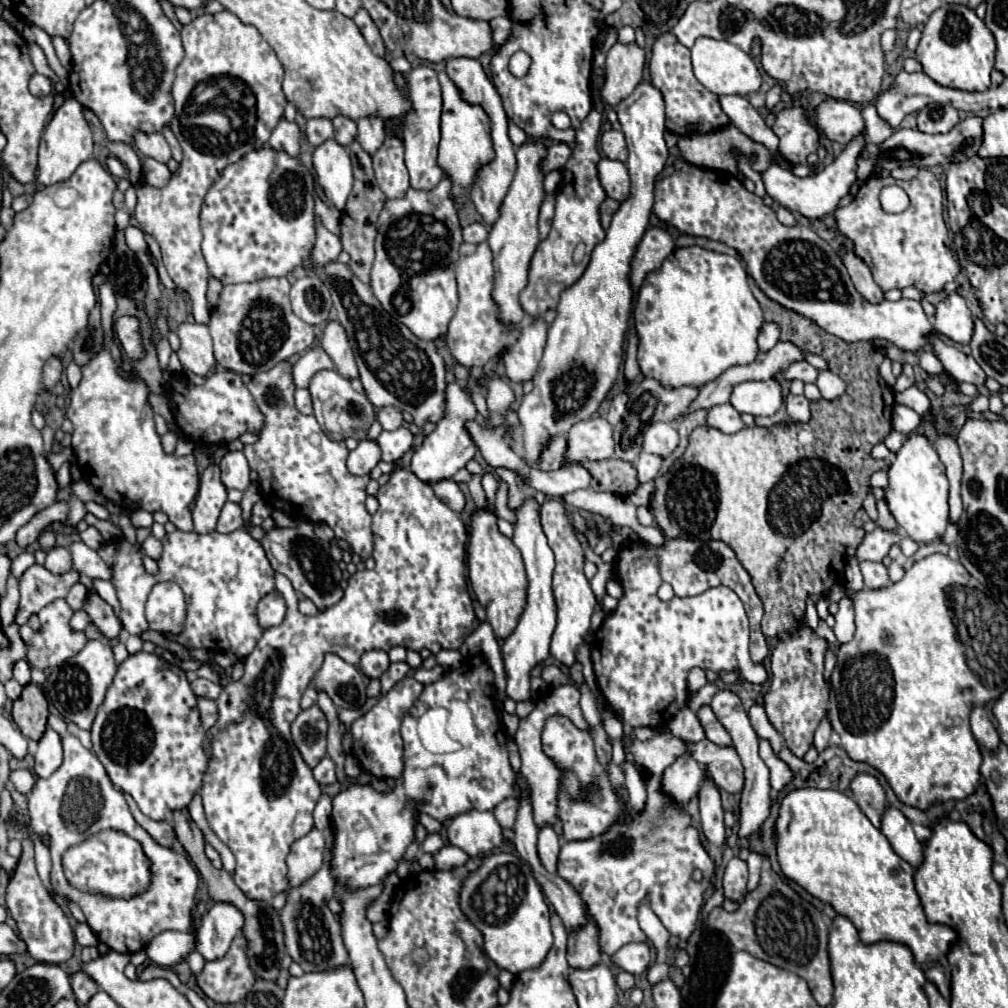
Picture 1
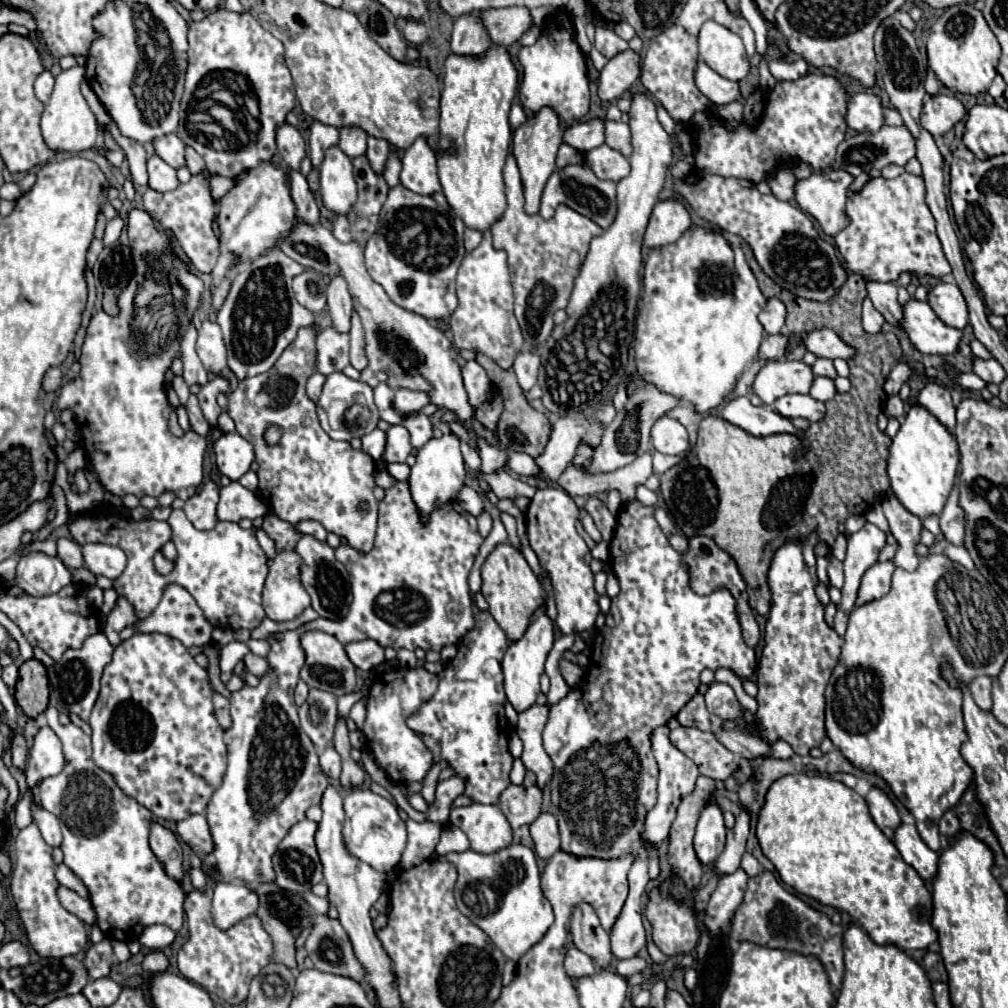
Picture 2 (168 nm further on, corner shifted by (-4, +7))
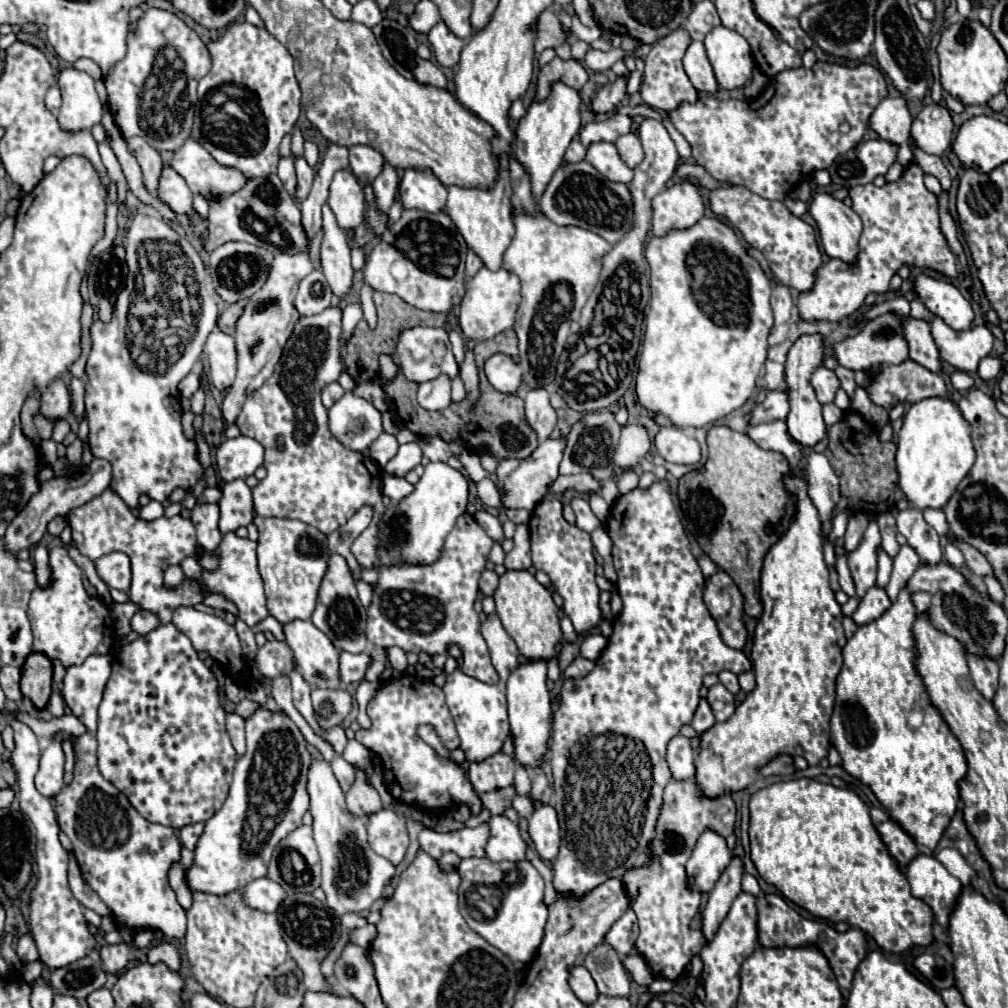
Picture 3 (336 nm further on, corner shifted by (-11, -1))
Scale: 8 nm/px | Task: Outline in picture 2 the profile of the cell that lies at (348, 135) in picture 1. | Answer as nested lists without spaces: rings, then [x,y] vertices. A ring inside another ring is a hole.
[[[341,127],[339,129],[339,147],[349,155],[349,157],[359,157],[365,155],[367,151],[367,133],[361,131],[359,127]]]

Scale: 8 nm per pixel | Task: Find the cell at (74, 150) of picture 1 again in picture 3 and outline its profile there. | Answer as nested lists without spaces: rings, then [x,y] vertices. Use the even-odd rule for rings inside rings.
[[[74,67],[62,69],[58,75],[62,91],[62,107],[58,121],[66,131],[90,129],[102,119],[102,103],[94,89],[94,79]]]

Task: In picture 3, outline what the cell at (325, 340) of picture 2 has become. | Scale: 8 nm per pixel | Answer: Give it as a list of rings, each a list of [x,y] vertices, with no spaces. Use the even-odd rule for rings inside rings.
[[[354,301],[354,303],[348,303],[344,307],[344,317],[342,317],[342,327],[344,327],[344,335],[342,335],[342,345],[348,341],[348,337],[352,335],[356,323],[362,319],[362,305],[360,301]]]

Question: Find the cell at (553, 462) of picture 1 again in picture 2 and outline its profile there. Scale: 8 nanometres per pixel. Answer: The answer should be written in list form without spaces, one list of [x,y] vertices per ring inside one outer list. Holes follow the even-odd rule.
[[[477,353],[477,361],[485,367],[485,371],[487,371],[487,375],[491,377],[495,389],[501,391],[503,397],[505,397],[505,411],[503,411],[501,421],[499,421],[499,427],[497,427],[497,433],[499,433],[501,443],[503,443],[509,451],[523,451],[523,453],[529,453],[531,457],[541,455],[541,451],[545,451],[545,443],[549,441],[551,421],[549,421],[543,413],[535,411],[535,409],[527,403],[527,399],[521,395],[521,387],[519,387],[517,379],[515,379],[515,373],[513,373],[513,371],[503,371],[503,369],[497,367],[489,357],[485,357],[485,355],[481,355],[481,353]]]

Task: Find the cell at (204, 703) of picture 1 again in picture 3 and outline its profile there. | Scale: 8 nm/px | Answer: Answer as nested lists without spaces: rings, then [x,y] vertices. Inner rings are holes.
[[[228,713],[226,717],[226,729],[228,729],[228,735],[232,739],[232,745],[236,749],[236,755],[244,755],[246,751],[246,741],[244,741],[244,719],[236,713]]]

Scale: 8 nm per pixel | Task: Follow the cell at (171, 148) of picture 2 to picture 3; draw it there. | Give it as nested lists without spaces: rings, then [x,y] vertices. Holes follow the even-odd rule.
[[[188,139],[184,147],[174,153],[170,165],[186,179],[192,193],[202,195],[206,201],[224,199],[240,191],[240,187],[244,187],[248,181],[234,167],[216,163],[216,159],[212,159],[212,155],[208,155],[208,151],[194,139]]]

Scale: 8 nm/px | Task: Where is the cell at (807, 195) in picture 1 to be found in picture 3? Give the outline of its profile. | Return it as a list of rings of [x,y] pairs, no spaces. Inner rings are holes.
[[[816,193],[810,201],[810,215],[818,225],[820,241],[826,255],[848,265],[856,263],[862,221],[852,211],[852,207],[846,207],[830,193]]]

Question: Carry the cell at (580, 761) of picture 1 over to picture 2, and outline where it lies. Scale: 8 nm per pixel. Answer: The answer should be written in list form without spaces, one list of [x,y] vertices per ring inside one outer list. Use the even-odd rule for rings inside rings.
[[[639,501],[621,507],[609,545],[609,565],[619,579],[621,591],[611,603],[603,631],[593,639],[587,677],[573,687],[567,697],[551,705],[543,729],[543,747],[555,763],[549,787],[551,803],[557,809],[561,849],[573,855],[617,859],[631,851],[633,841],[641,835],[645,815],[657,799],[659,771],[651,753],[651,731],[659,725],[667,725],[697,693],[703,669],[715,671],[725,667],[741,679],[753,677],[757,669],[755,651],[743,641],[737,599],[733,599],[727,587],[709,595],[693,593],[681,555],[669,545],[667,535],[651,513],[653,507],[645,507]]]

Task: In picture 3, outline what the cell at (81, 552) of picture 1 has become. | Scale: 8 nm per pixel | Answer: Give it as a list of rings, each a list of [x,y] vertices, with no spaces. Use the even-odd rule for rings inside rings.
[[[108,553],[96,561],[98,575],[108,587],[114,587],[118,591],[130,589],[130,559],[124,553]]]

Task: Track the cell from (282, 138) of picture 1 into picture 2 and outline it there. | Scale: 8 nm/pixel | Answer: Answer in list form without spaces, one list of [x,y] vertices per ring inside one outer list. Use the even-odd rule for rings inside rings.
[[[283,123],[277,129],[277,151],[283,159],[283,163],[291,169],[299,169],[303,157],[305,157],[305,141],[301,137],[301,133],[297,131],[297,127]]]

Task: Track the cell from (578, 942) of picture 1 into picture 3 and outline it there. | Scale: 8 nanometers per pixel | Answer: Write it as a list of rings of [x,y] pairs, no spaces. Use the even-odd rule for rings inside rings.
[[[574,967],[570,971],[570,987],[574,991],[574,995],[584,1003],[584,1005],[590,1005],[598,999],[598,989],[596,989],[596,983],[594,979],[590,977],[588,969],[586,967]]]

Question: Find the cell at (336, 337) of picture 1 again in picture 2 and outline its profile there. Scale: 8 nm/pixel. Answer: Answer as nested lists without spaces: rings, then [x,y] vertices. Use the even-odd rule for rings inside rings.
[[[335,277],[329,283],[327,289],[327,313],[331,315],[333,329],[337,333],[349,333],[351,331],[351,295],[347,291],[347,283],[343,277]]]

